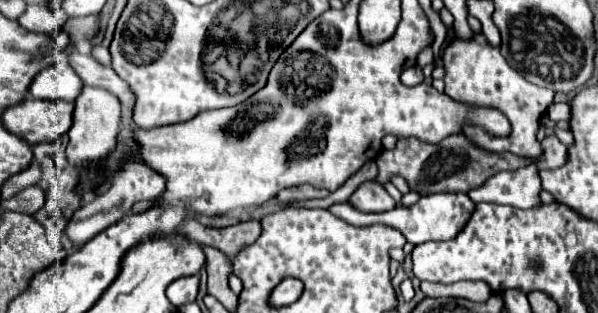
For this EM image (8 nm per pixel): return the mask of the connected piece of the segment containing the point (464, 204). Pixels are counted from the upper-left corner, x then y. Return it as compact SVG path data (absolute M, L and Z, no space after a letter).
M431 194L427 198L421 198L417 204L409 206L409 208L397 206L397 208L393 208L389 212L381 212L381 214L359 212L353 206L349 206L347 202L333 204L329 208L329 212L347 220L347 222L351 222L353 226L371 226L371 224L391 226L391 228L399 230L405 236L407 242L423 244L423 242L429 242L429 240L451 240L453 234L457 234L467 224L473 208L475 208L475 204L473 204L471 198L467 198L467 194Z

